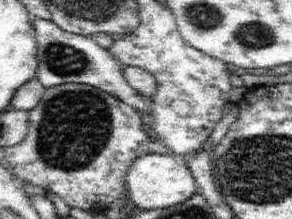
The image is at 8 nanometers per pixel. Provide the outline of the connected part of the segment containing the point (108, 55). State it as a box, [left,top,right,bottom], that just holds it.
[33,16,153,114]

